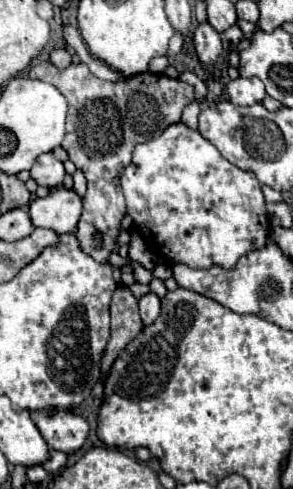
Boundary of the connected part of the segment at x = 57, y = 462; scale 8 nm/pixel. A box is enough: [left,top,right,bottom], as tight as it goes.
[42,451,68,473]

